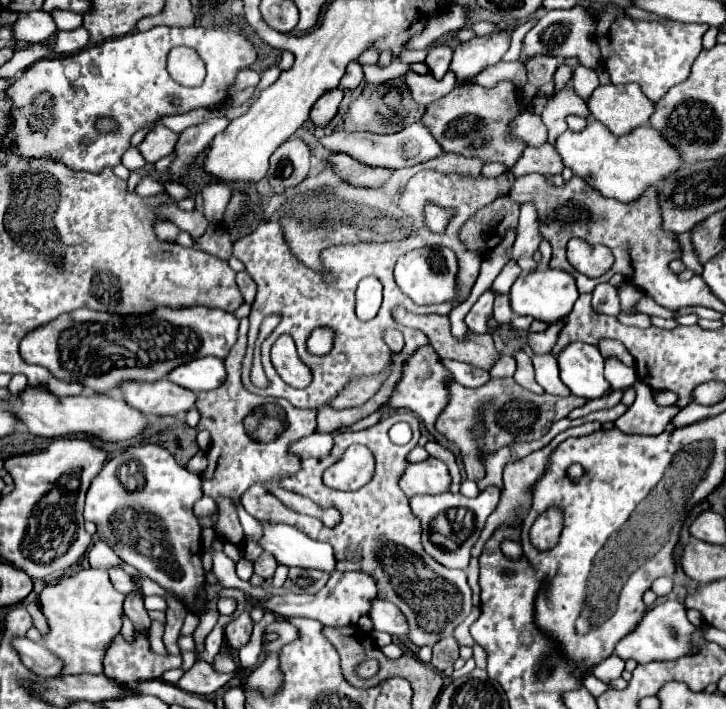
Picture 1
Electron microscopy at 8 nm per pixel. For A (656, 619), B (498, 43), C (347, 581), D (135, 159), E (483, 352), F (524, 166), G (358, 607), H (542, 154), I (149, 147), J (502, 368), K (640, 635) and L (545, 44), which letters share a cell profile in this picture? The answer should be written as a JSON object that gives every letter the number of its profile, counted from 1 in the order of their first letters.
{"A":1,"B":2,"C":3,"D":4,"E":5,"F":6,"G":3,"H":6,"I":7,"J":8,"K":1,"L":9}

